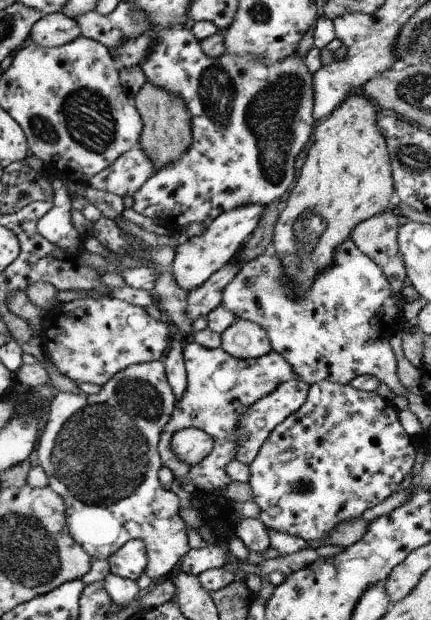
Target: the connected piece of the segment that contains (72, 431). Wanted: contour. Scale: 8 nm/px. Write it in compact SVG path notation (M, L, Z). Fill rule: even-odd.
M160 360L149 363L142 363L139 365L129 366L127 369L116 373L104 386L97 395L87 395L86 393L72 394L72 393L58 393L50 402L50 410L48 410L48 420L44 426L44 432L40 434L38 442L38 462L48 475L49 487L64 499L66 522L69 533L72 538L84 548L84 550L91 556L97 559L109 559L114 552L116 552L125 542L132 539L140 539L145 542L147 546L147 568L146 573L152 580L156 578L170 577L180 566L184 564L183 558L188 554L189 538L188 526L179 518L179 507L182 506L179 496L176 496L171 489L167 489L160 480L162 473L161 458L157 449L160 433L164 425L168 422L172 411L174 410L177 398L173 393L172 387L167 379L165 364Z

